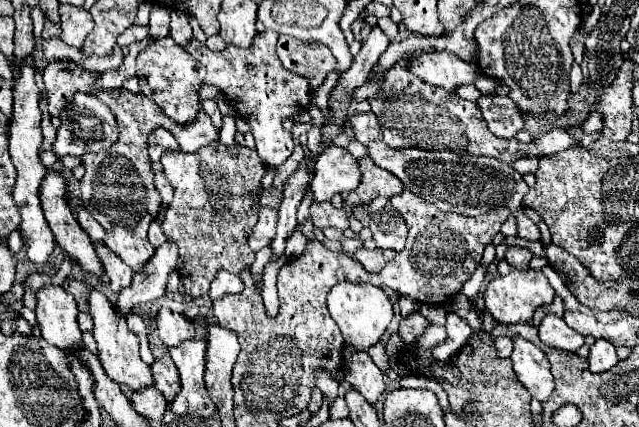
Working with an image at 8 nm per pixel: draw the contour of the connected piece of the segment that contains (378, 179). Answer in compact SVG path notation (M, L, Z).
M361 158L359 160L359 168L361 168L361 184L357 190L353 192L345 192L341 194L343 196L343 202L347 206L357 206L357 204L363 204L363 202L369 202L377 196L385 196L385 198L391 198L399 192L403 192L403 182L387 172L385 168L379 168L371 158Z

